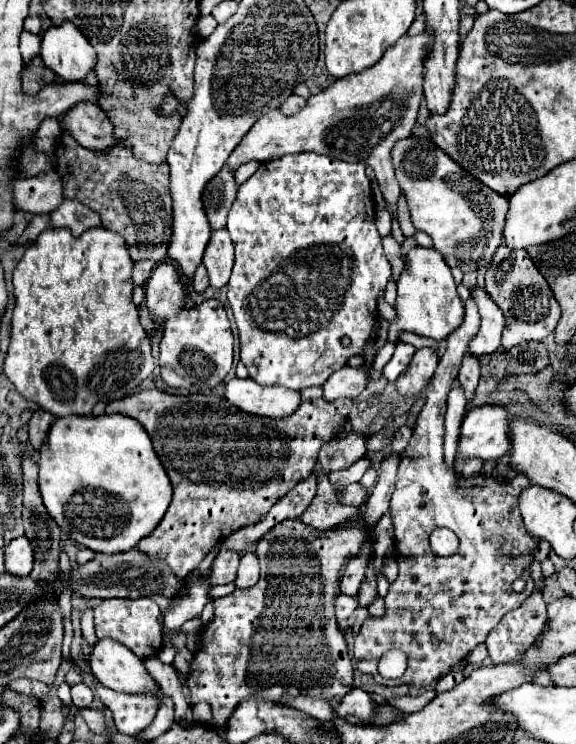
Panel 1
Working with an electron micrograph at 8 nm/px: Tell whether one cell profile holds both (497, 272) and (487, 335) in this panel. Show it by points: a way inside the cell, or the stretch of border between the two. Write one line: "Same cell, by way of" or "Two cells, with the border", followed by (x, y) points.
Two cells, with the border (486, 291), (505, 316), (500, 350)

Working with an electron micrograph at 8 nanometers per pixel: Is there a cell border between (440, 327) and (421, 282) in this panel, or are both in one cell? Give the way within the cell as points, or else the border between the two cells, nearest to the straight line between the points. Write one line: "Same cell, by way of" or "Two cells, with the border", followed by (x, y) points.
Same cell, by way of (432, 303)

